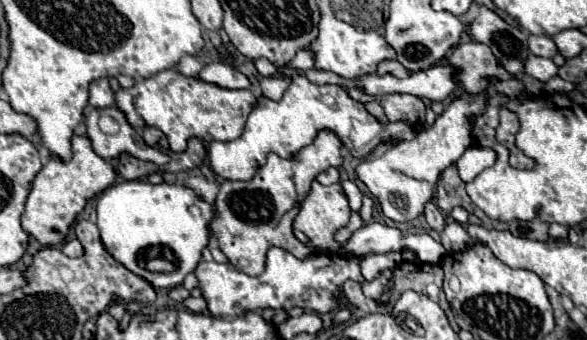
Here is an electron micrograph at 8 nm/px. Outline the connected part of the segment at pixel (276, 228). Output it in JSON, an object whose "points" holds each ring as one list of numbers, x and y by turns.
{"points":[[323,128,323,132,315,136,313,144,303,148,295,158,285,160,277,154,269,154,267,164,257,172,253,180,225,180,221,184,215,200,217,216,211,222,211,232,217,236,223,254,237,270,249,276,259,276,265,270,265,254,273,246,279,246,301,260,313,252,293,236,293,218,299,212,299,200,309,194,313,178,329,166,339,168,343,164,341,148,343,140,339,140,335,132,327,132,327,128]]}

